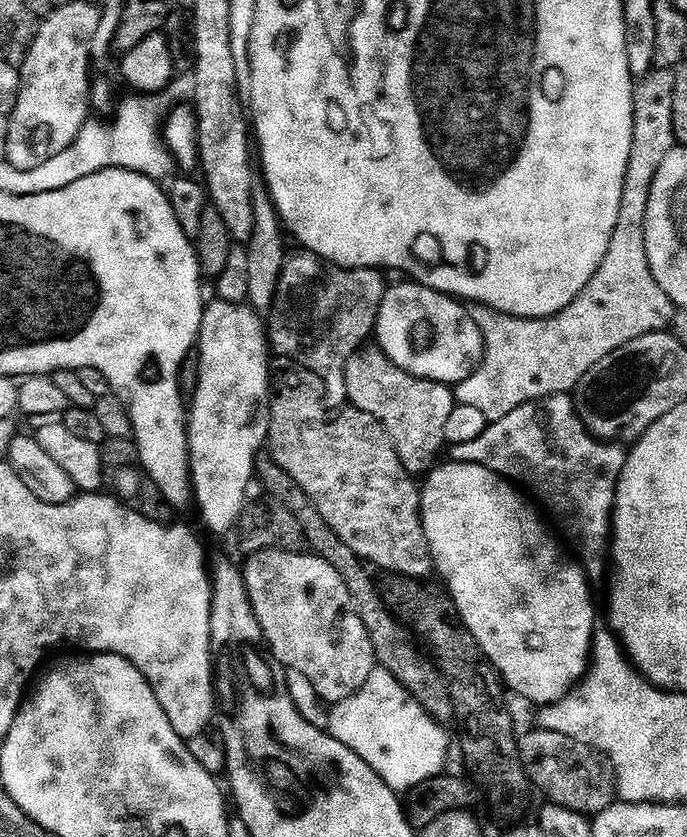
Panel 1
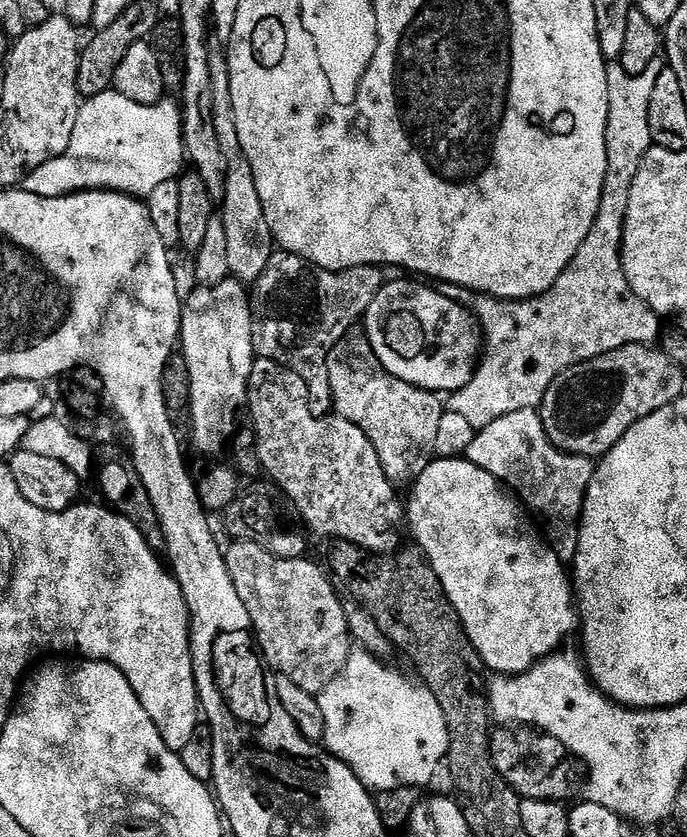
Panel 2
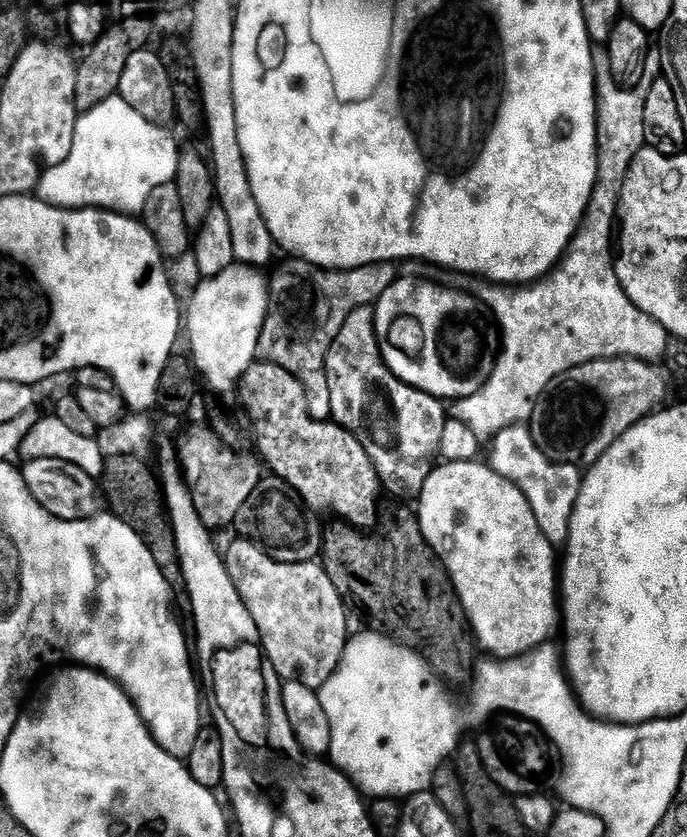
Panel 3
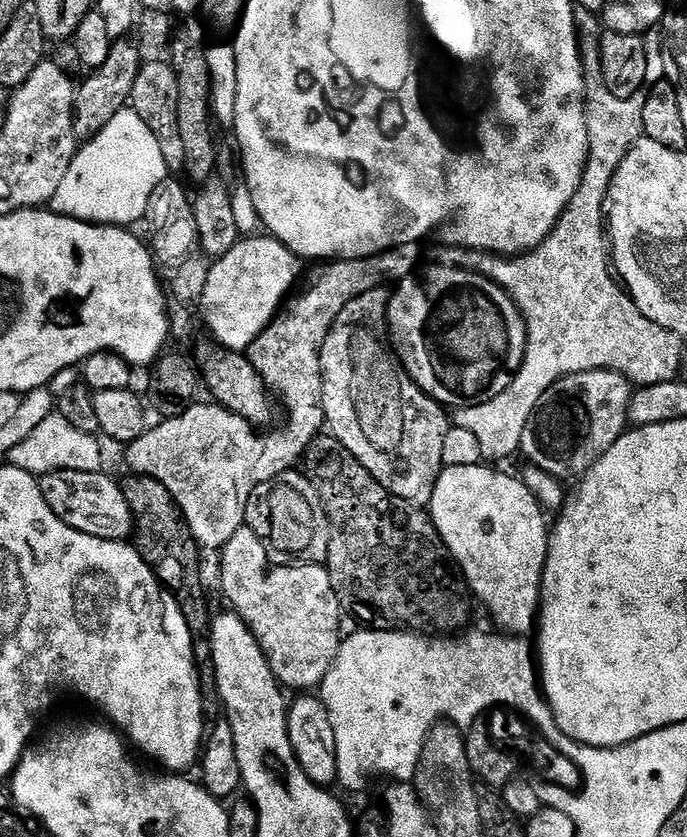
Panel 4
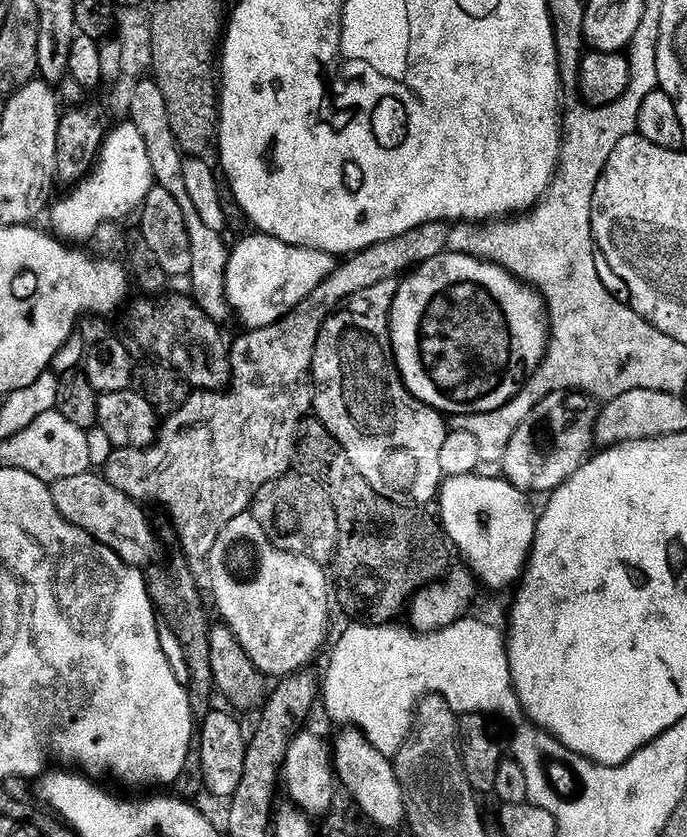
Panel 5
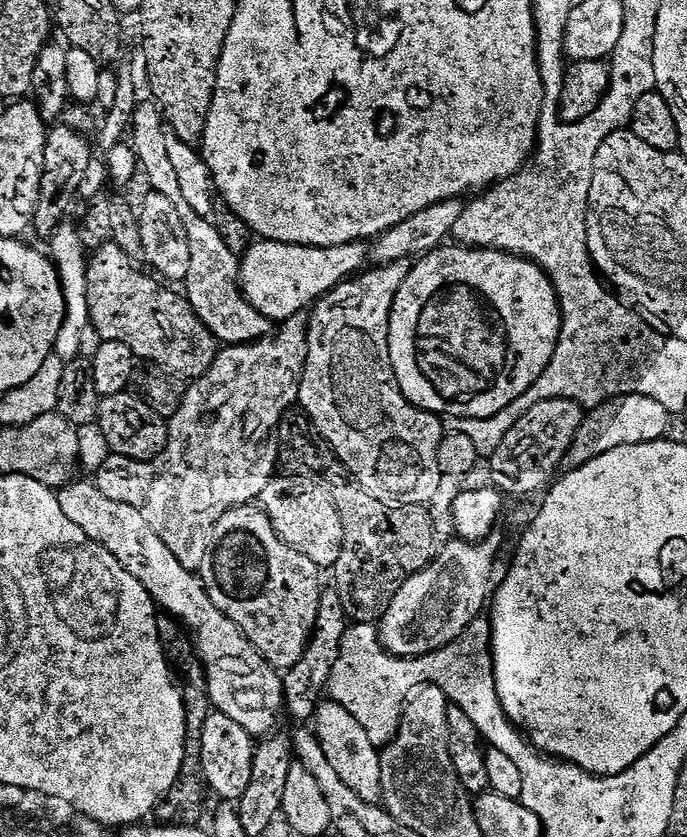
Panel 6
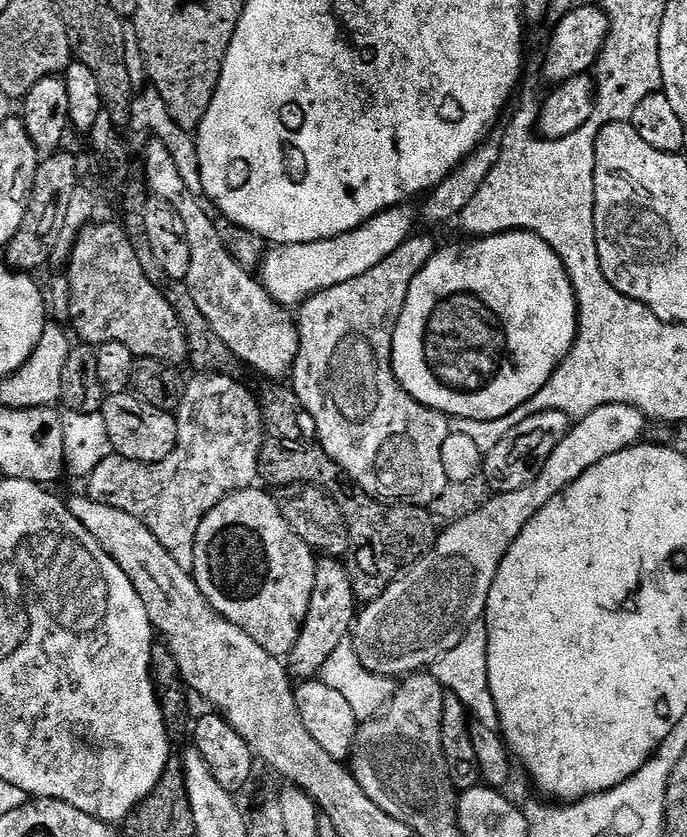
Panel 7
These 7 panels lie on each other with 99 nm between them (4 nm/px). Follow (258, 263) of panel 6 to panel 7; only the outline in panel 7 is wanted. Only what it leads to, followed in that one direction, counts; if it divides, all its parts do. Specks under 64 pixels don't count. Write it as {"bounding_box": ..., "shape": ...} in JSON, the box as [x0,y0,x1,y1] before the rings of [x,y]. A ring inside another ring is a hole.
{"bounding_box":[258,206,413,306],"shape":[[[408,206],[388,208],[360,225],[359,228],[329,240],[269,247],[259,265],[258,276],[264,289],[279,304],[299,306],[316,292],[353,280],[364,274],[366,270],[370,270],[378,262],[394,254],[394,250],[402,247],[413,230],[412,212]]]}

